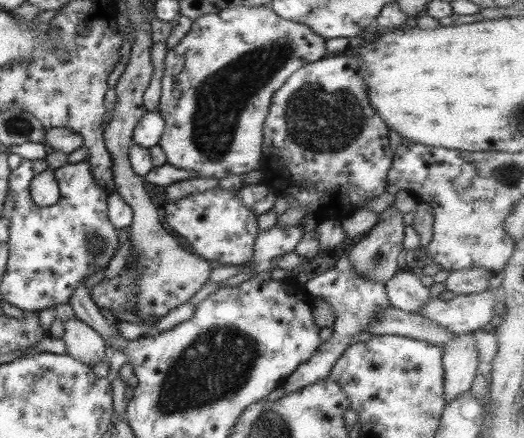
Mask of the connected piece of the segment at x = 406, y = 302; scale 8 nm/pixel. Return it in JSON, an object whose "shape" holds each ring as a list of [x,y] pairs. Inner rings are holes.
{"shape":[[[410,269],[397,270],[385,283],[388,303],[404,312],[417,313],[431,297],[428,287],[419,282],[419,274]]]}

